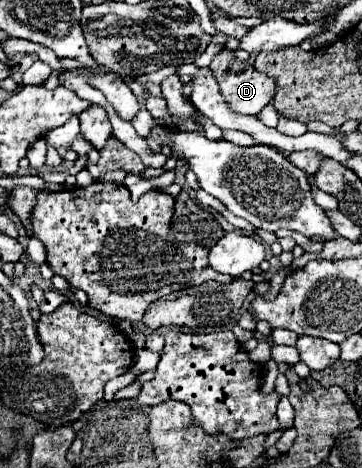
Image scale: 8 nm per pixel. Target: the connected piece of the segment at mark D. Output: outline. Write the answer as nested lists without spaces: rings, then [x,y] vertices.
[[[220,51],[210,63],[216,73],[220,93],[228,107],[240,115],[258,115],[274,95],[274,79],[238,61],[230,51]]]

